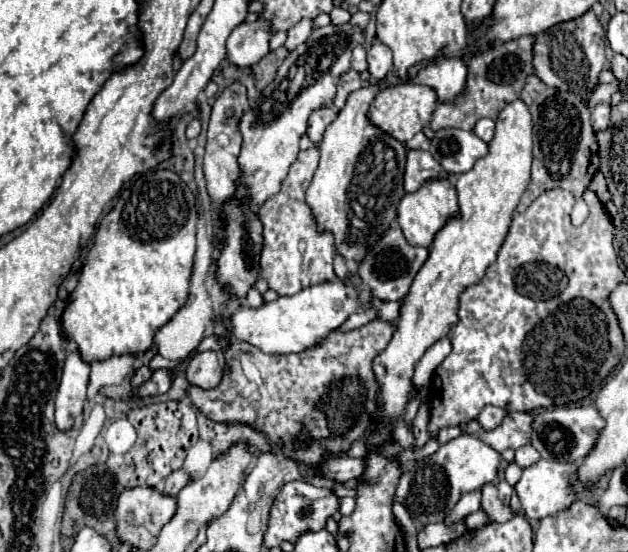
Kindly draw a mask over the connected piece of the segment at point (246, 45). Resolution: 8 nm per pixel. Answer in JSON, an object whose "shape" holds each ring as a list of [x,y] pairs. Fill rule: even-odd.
{"shape":[[[254,21],[254,23],[242,23],[238,25],[228,41],[226,41],[226,51],[228,51],[228,61],[236,67],[252,67],[262,59],[268,51],[268,41],[270,41],[270,31],[266,21]]]}

